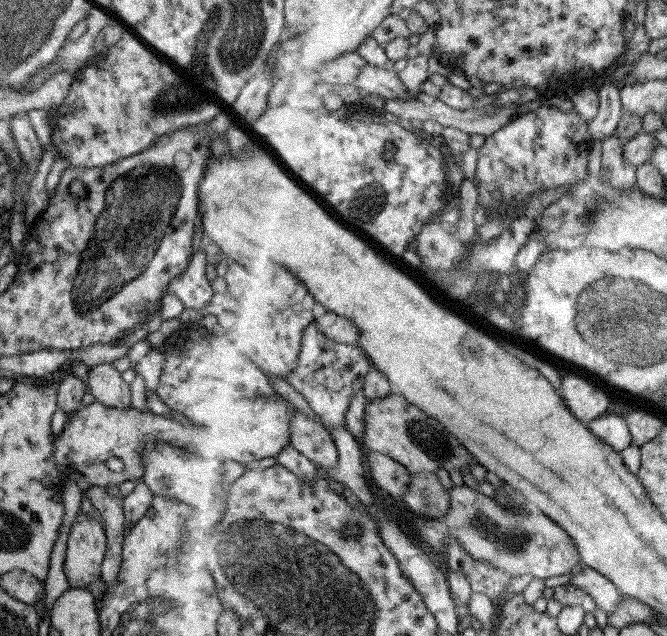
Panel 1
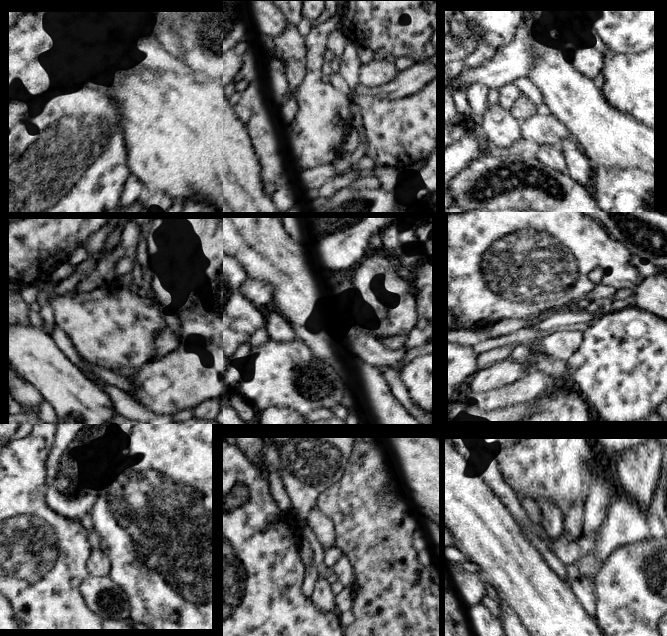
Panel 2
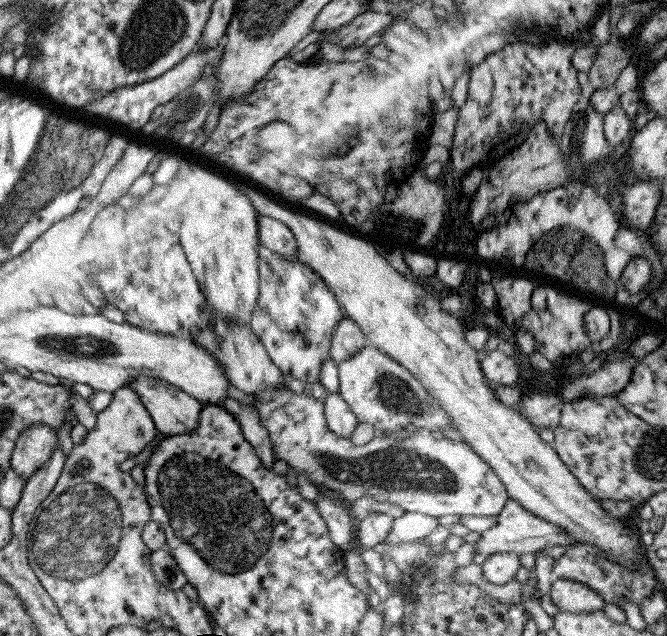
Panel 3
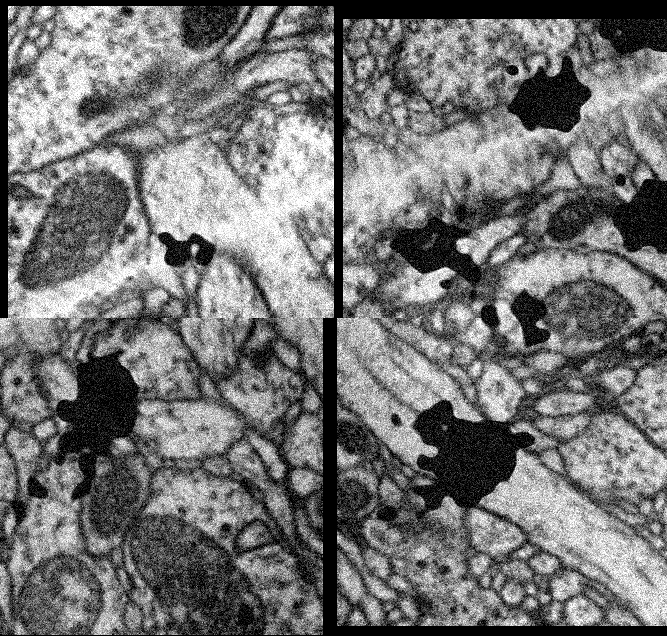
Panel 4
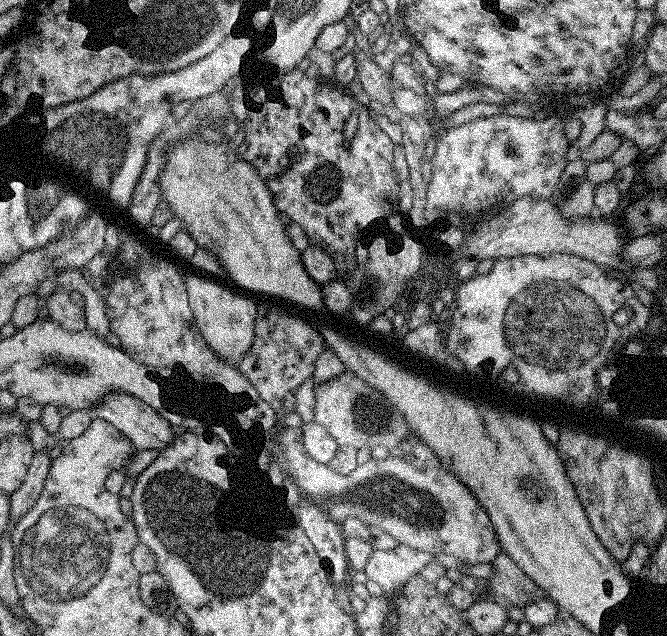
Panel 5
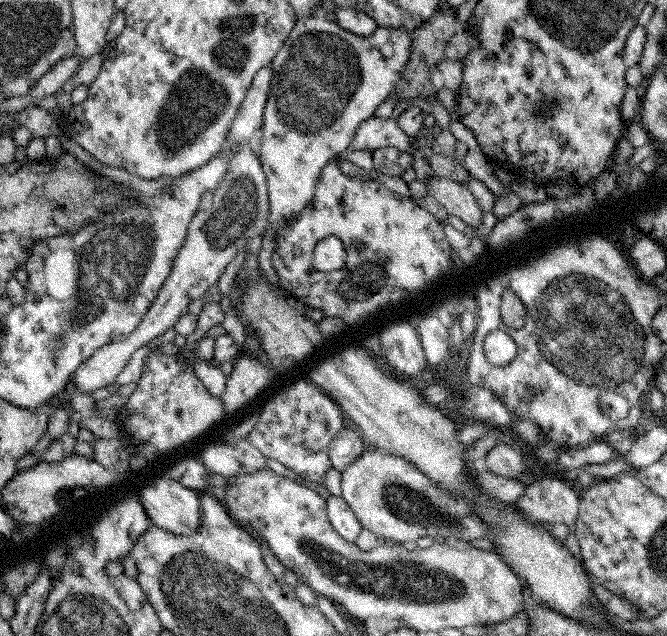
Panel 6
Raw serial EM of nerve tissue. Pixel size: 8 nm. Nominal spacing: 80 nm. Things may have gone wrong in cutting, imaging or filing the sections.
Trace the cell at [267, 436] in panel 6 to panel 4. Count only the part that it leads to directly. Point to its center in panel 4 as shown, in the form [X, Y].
[264, 391]

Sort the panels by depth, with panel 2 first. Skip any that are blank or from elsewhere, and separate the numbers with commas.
2, 4, 1, 5, 3, 6

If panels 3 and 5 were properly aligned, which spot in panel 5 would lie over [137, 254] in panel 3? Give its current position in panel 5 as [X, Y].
[144, 283]

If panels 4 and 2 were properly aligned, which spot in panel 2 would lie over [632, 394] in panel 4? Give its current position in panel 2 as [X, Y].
[581, 354]

